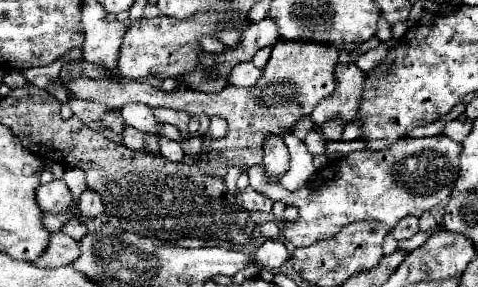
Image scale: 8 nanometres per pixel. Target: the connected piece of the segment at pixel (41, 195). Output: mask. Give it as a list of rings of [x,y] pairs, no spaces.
[[[52,180],[50,184],[42,184],[38,188],[38,204],[42,206],[44,212],[62,214],[70,208],[72,194],[64,180]]]

